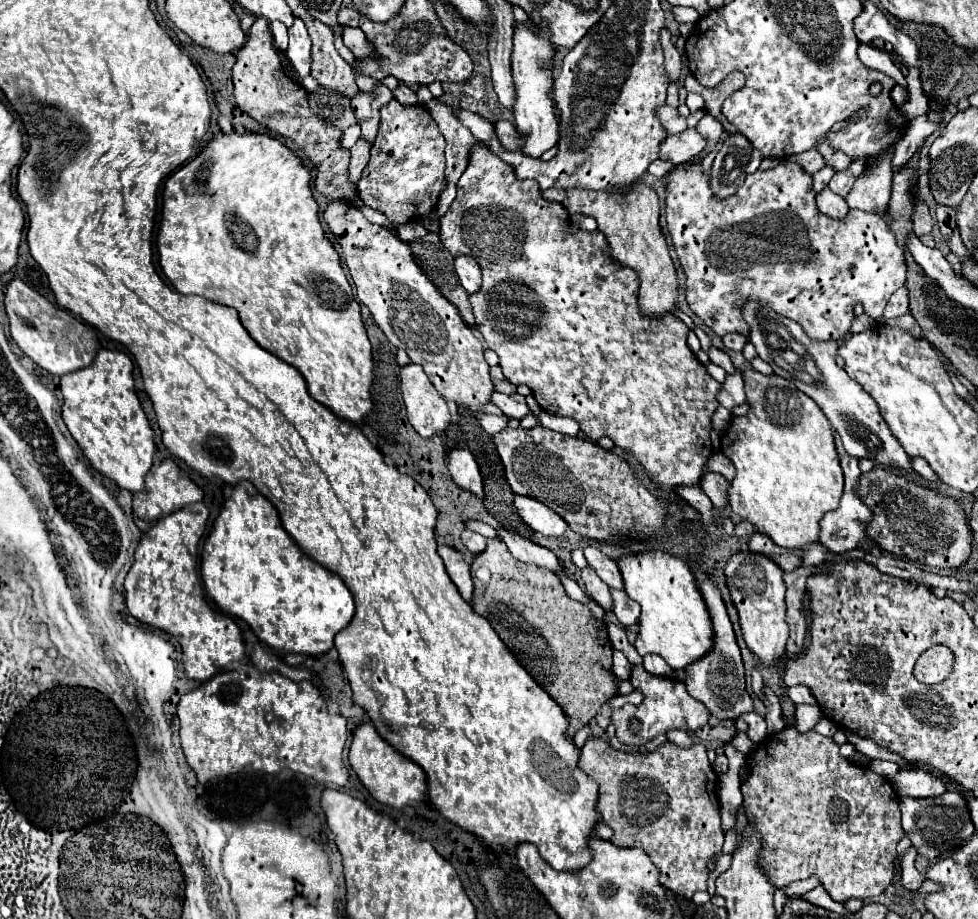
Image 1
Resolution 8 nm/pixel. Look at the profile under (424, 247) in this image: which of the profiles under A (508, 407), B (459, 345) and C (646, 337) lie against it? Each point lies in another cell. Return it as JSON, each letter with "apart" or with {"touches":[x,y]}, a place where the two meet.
{"A":"apart","B":{"touches":[437,287]},"C":{"touches":[445,246]}}

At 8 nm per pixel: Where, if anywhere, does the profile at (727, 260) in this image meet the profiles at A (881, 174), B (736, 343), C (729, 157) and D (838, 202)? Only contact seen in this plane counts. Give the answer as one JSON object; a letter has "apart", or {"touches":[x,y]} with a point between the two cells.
{"A":{"touches":[867,211]},"B":{"touches":[735,332]},"C":{"touches":[735,191]},"D":{"touches":[826,214]}}

